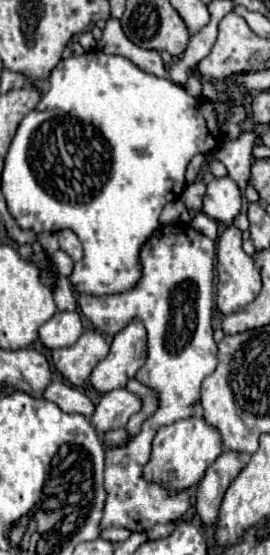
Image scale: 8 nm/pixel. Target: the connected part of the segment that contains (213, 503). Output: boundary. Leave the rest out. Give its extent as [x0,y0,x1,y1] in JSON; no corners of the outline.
[197,452,243,526]

